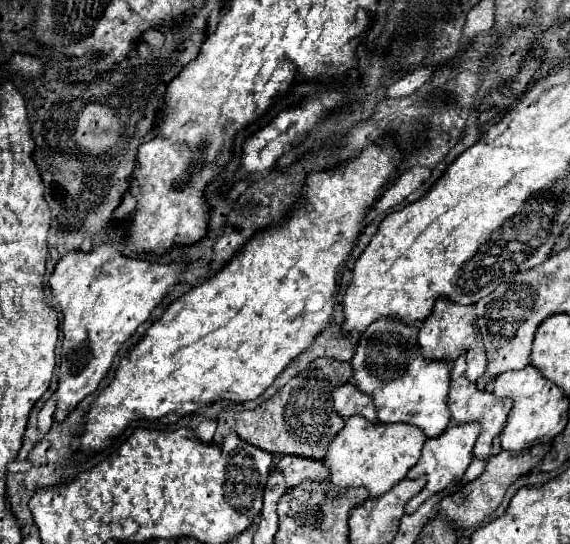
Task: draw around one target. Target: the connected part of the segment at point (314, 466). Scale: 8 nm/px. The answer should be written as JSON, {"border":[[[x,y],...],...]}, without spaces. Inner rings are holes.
{"border":[[[282,455],[278,459],[278,469],[286,477],[286,487],[296,487],[304,481],[322,481],[330,477],[330,469],[322,463],[314,463],[312,459],[298,459],[296,455]]]}

